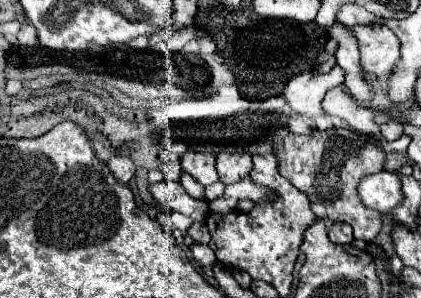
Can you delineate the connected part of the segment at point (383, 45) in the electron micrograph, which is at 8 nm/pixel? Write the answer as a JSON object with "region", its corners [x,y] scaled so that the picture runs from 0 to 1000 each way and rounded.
{"region":[[[841,87],[855,148],[860,235],[888,255],[926,255],[950,201],[950,141],[917,87]]]}

